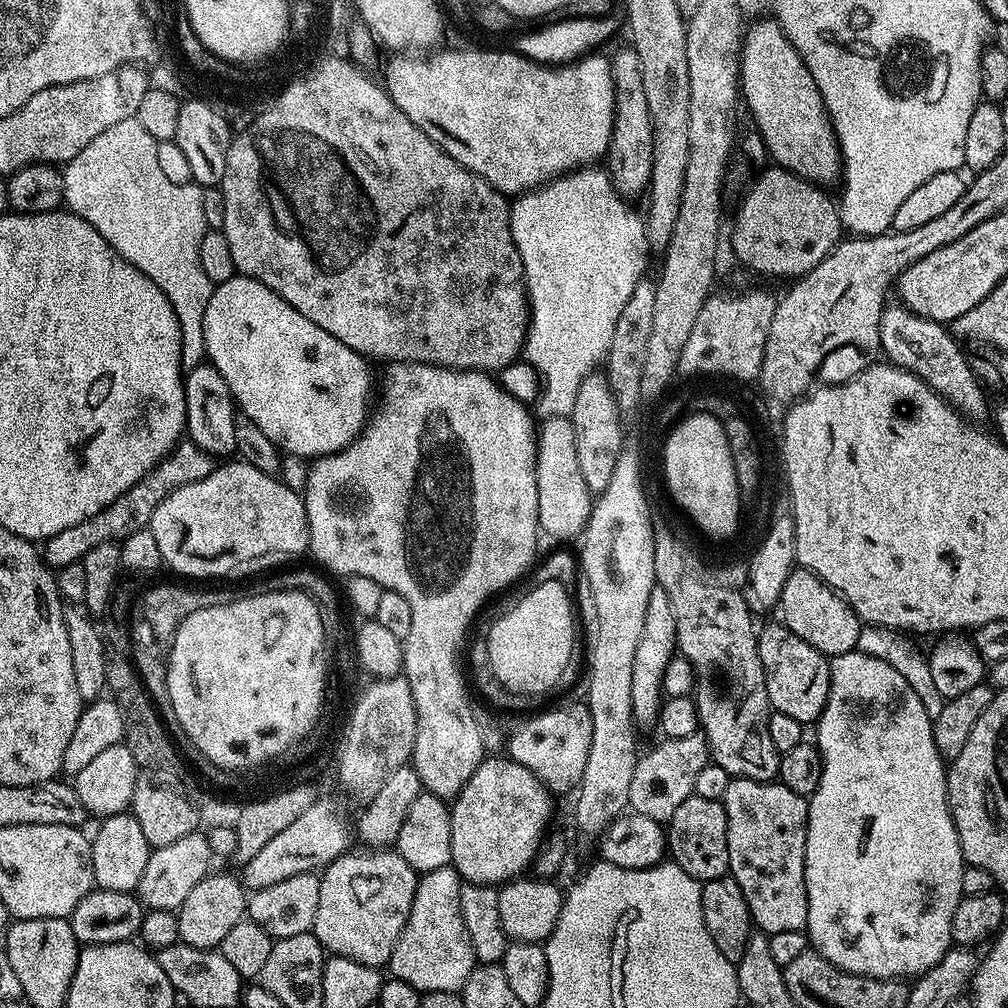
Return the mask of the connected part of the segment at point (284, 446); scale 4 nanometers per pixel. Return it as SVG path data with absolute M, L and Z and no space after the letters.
M237 274L226 282L213 287L204 319L204 351L207 359L220 371L222 378L226 378L239 411L247 420L254 422L254 426L258 426L258 430L262 430L262 434L266 434L266 438L270 438L270 442L274 442L281 453L305 458L332 456L335 452L343 452L348 445L354 443L357 436L361 435L366 427L366 421L370 416L368 391L372 388L372 372L368 369L369 361L361 353L350 350L350 346L338 342L338 338L334 338L334 334L322 330L322 326L314 326L314 322L310 322L310 318L298 314L298 310L294 306L290 306L290 302L286 302L274 290L270 290L265 284L254 278Z

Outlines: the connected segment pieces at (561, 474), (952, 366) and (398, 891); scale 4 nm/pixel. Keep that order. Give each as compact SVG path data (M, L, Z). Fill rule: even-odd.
M549 416L539 425L536 434L536 481L538 482L538 514L540 527L545 533L568 540L571 536L579 537L588 525L592 513L594 493L586 486L582 478L582 469L578 467L578 446L574 446L576 431L567 416Z
M899 302L889 303L880 311L880 348L888 355L885 357L897 368L904 368L919 380L925 380L952 407L980 422L987 412L989 415L990 404L988 408L985 389L972 371L965 349L960 349L959 343L961 341L941 321L928 320Z
M395 850L364 851L368 852L349 851L323 869L318 890L318 918L314 918L311 933L318 938L325 953L345 956L354 962L362 962L362 966L380 970L390 962L410 918L418 874Z

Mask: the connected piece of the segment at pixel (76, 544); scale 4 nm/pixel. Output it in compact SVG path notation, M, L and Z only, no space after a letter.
M181 442L168 453L163 460L159 460L146 475L141 478L126 494L122 494L106 510L94 514L86 522L78 526L70 526L70 530L62 530L58 534L48 537L42 544L44 563L53 570L59 570L83 561L94 546L102 546L102 542L122 542L130 534L149 527L154 510L158 510L158 502L166 498L178 486L186 486L195 480L206 478L216 466L214 457L206 450L191 442Z

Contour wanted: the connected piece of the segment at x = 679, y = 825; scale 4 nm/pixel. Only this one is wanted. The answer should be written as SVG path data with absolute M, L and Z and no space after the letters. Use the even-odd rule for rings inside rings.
M689 796L666 821L666 848L671 859L686 874L701 882L729 875L726 842L726 810L719 800Z

